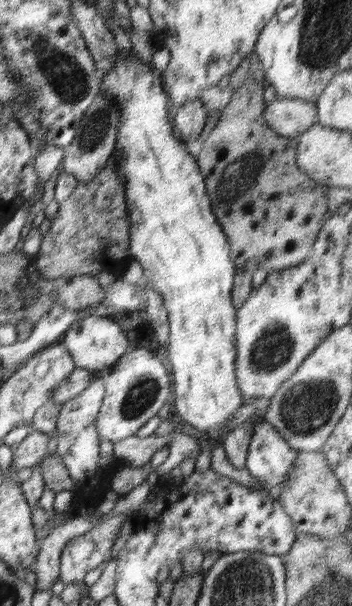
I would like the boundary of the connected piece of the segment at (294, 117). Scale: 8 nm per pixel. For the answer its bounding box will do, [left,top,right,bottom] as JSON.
[264,97,316,138]

